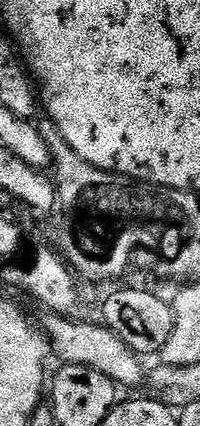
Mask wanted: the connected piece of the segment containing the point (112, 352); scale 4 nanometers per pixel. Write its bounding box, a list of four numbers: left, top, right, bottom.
[41,313,145,386]

